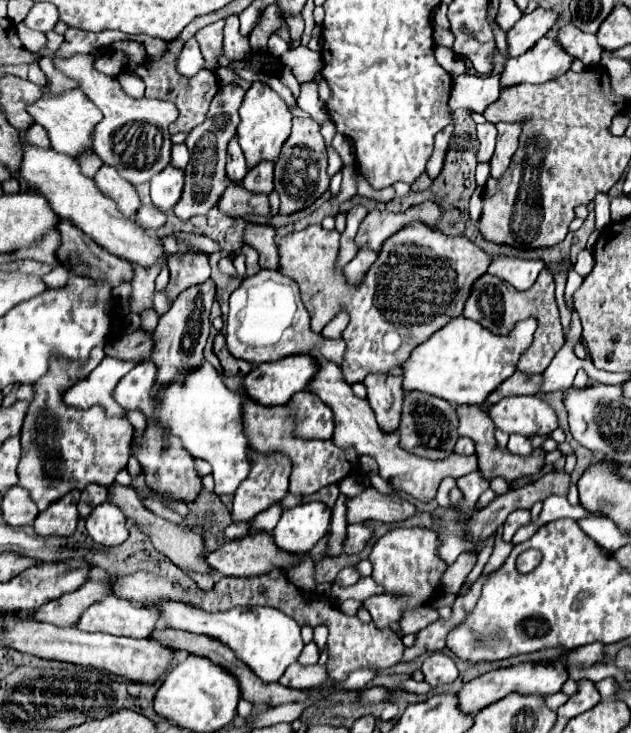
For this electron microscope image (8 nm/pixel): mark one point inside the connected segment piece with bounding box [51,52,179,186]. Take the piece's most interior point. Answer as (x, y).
(133, 136)

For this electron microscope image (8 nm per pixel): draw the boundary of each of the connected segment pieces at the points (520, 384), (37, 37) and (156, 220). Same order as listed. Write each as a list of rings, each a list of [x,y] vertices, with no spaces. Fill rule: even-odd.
[[[515,372],[513,376],[509,376],[485,402],[487,404],[495,404],[497,400],[505,398],[505,396],[521,396],[521,394],[535,394],[541,390],[541,382],[543,382],[543,374],[539,376],[525,376],[523,372]]]
[[[23,24],[17,26],[17,32],[19,32],[19,38],[21,38],[23,46],[25,46],[29,52],[41,52],[41,50],[45,50],[47,38],[45,38],[41,32],[27,30]]]
[[[153,204],[141,206],[139,212],[135,214],[135,222],[137,222],[141,228],[155,228],[155,230],[157,230],[159,226],[165,224],[165,214],[163,214],[159,208],[155,208]]]

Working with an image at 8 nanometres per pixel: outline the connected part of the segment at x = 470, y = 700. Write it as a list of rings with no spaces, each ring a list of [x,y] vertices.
[[[523,662],[523,664],[517,664],[517,666],[509,666],[509,668],[497,668],[497,670],[491,670],[483,676],[477,676],[473,678],[471,682],[467,682],[457,698],[459,698],[459,710],[467,716],[475,714],[477,710],[497,702],[499,698],[511,694],[511,692],[517,692],[517,694],[535,694],[535,696],[547,696],[547,694],[555,694],[561,690],[563,682],[567,680],[567,668],[559,662]]]

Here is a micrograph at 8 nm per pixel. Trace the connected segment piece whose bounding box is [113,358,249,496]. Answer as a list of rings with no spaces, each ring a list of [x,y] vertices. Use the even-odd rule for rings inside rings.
[[[151,358],[139,362],[115,386],[115,402],[121,404],[125,410],[141,410],[147,422],[155,422],[161,428],[165,428],[165,432],[171,432],[171,436],[181,438],[183,446],[191,456],[199,456],[213,466],[215,492],[219,496],[233,494],[249,474],[249,442],[243,434],[239,394],[223,384],[221,376],[207,360],[203,360],[199,368],[179,374],[179,378],[175,378],[173,384],[161,386],[157,390],[157,396],[153,396],[155,374],[157,366]]]

